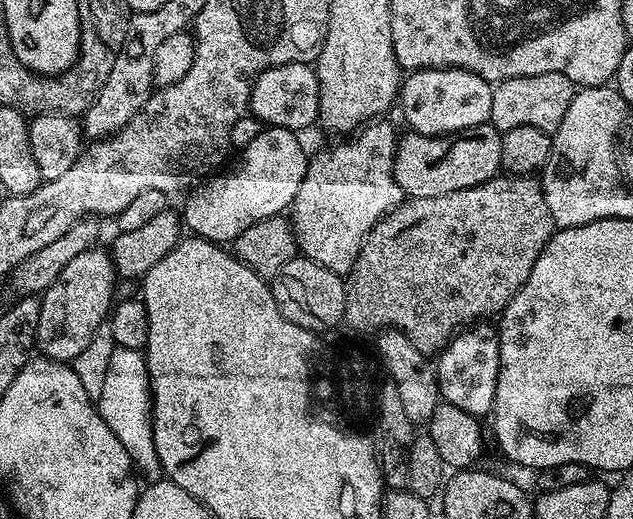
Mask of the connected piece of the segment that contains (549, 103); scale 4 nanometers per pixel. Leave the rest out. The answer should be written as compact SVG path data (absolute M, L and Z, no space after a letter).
M541 72L541 76L521 76L500 82L493 89L490 125L497 127L501 132L528 126L541 128L545 133L552 135L561 120L565 120L565 112L569 112L569 104L576 89L569 76L561 76L561 72Z

